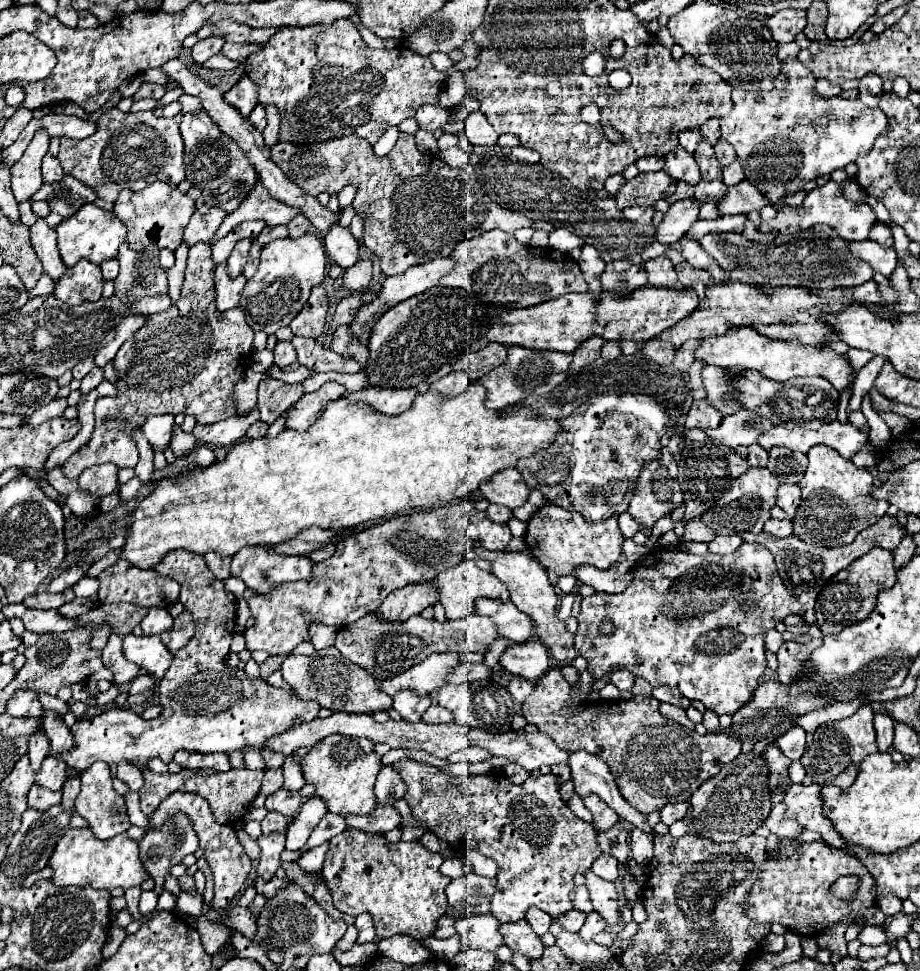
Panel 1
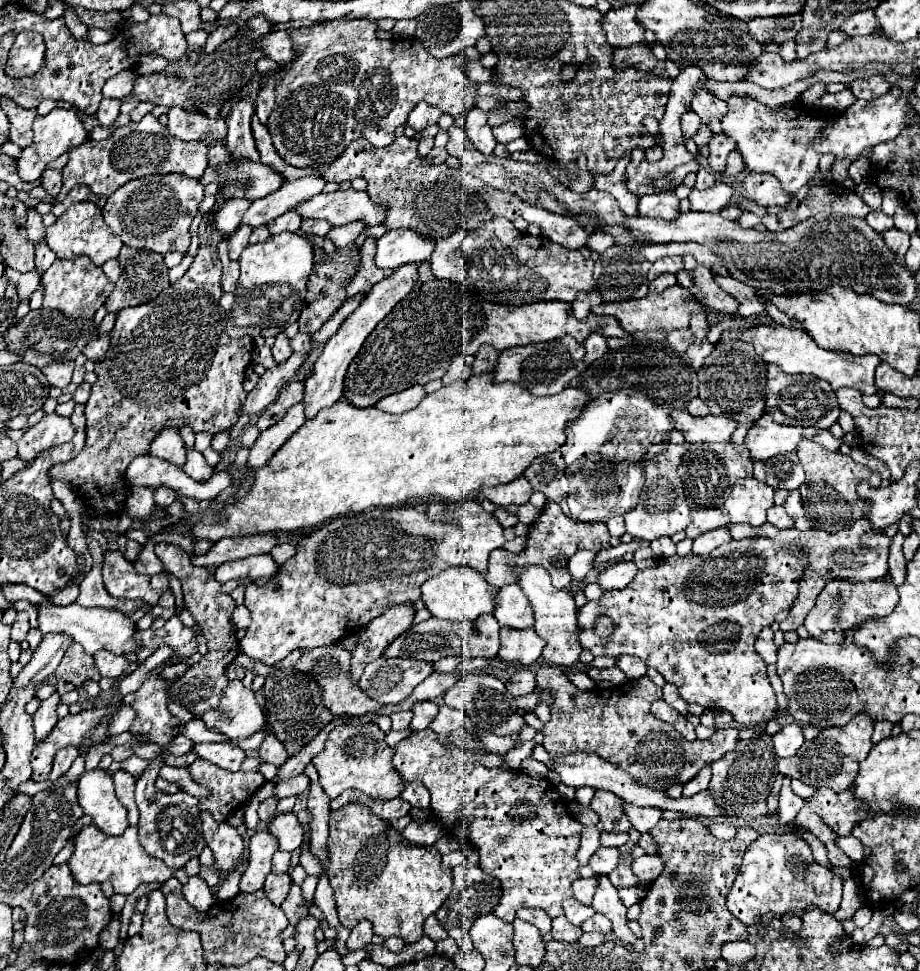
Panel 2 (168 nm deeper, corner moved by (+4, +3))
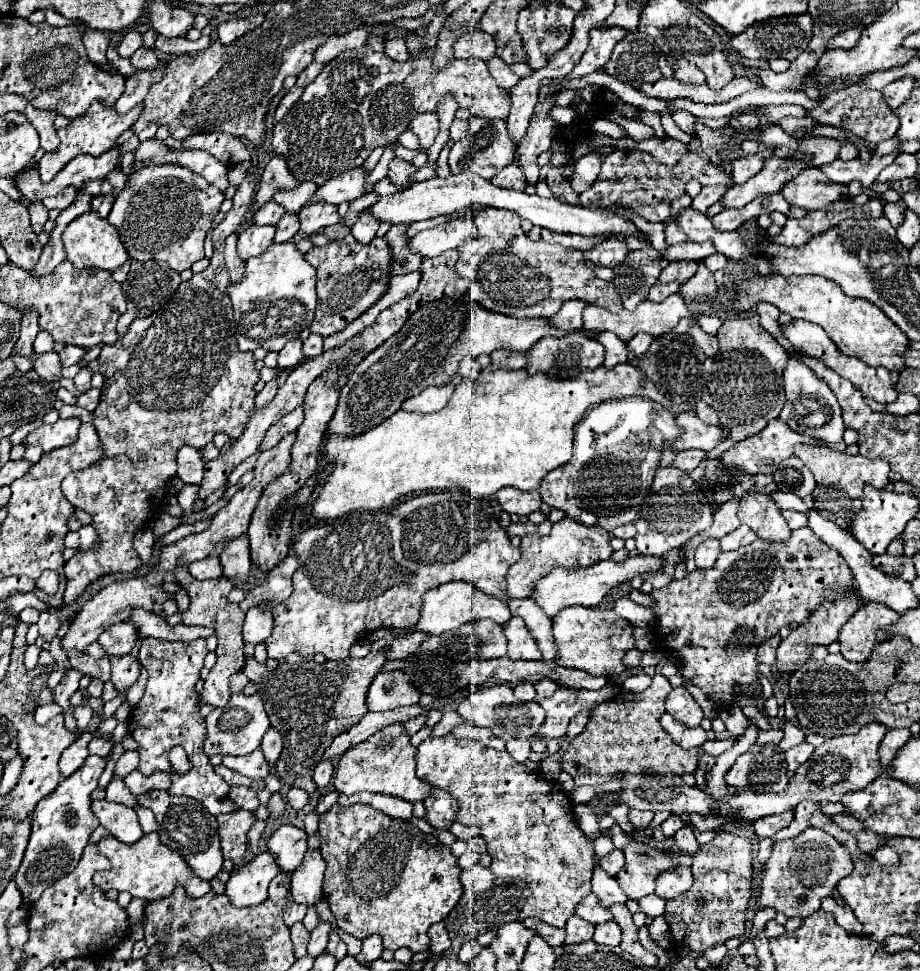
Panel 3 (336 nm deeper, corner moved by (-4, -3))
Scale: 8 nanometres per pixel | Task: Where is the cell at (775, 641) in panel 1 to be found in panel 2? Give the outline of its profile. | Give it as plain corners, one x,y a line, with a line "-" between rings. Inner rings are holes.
766,626
756,640
756,652
762,656
766,664
776,664
776,644
774,644
774,630

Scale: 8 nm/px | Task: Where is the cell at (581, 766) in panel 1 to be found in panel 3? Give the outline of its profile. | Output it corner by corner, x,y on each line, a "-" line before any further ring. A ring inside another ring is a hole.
672,816
672,818
668,818
668,820
662,824
664,836
674,836
682,826
684,826
684,822
682,822
680,816

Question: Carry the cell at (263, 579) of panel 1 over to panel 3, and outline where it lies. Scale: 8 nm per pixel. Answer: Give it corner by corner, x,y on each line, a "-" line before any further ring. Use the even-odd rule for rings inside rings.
242,534
230,542
224,544
224,550
220,552
220,564
222,564
222,574
230,580
246,582
252,572
252,560
250,560
250,548
248,548
248,536

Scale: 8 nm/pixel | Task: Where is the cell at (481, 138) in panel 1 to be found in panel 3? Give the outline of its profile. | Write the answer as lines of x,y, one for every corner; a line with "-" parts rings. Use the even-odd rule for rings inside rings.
472,116
468,120
468,138
472,140
470,148
474,150
468,168
486,180
514,160
516,144
508,136
504,120

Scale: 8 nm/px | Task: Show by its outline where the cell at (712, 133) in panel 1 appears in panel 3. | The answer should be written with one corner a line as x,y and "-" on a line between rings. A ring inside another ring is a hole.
676,60
674,64
672,64
672,70
674,70
674,78
676,80
682,80
682,82
686,82
686,84
704,84
706,82
706,76
704,76
704,72
698,68
698,66
694,66
692,62
688,62
688,60

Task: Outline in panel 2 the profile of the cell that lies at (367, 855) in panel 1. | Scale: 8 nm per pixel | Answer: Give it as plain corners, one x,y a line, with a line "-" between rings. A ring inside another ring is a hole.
360,804
330,812
328,852
328,878
344,928
352,928
366,918
374,924
374,934
382,938
400,936
406,944
418,942
424,934
424,920
440,908
452,890
452,870
442,866
442,854
436,846
410,844

